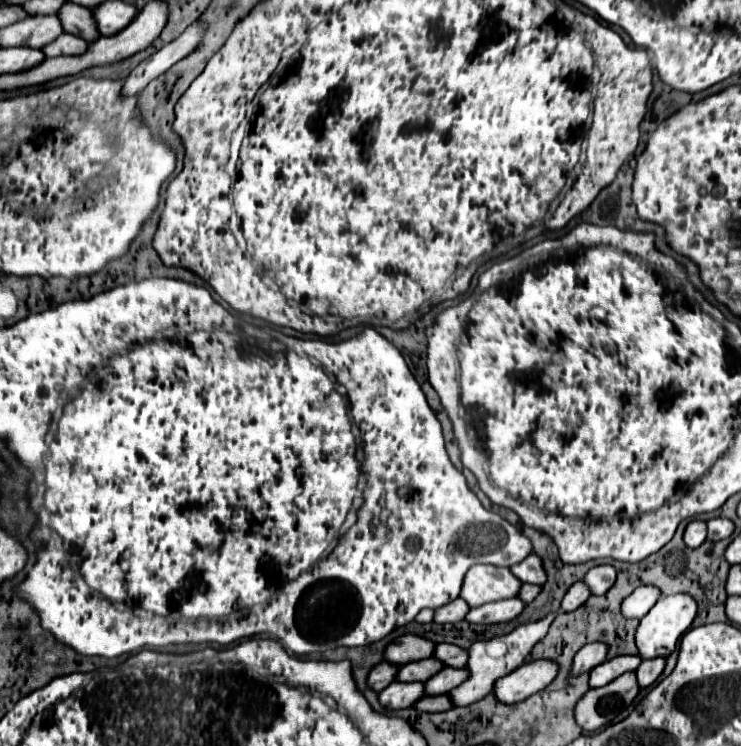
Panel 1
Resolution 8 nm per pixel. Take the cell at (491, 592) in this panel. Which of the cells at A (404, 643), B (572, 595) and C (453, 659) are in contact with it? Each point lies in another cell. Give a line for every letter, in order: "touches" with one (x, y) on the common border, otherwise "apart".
A: apart
B: apart
C: apart

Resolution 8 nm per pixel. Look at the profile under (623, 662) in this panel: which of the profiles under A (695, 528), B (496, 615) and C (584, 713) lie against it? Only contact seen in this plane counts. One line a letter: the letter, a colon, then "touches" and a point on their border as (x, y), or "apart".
A: apart
B: apart
C: touches (613, 679)

